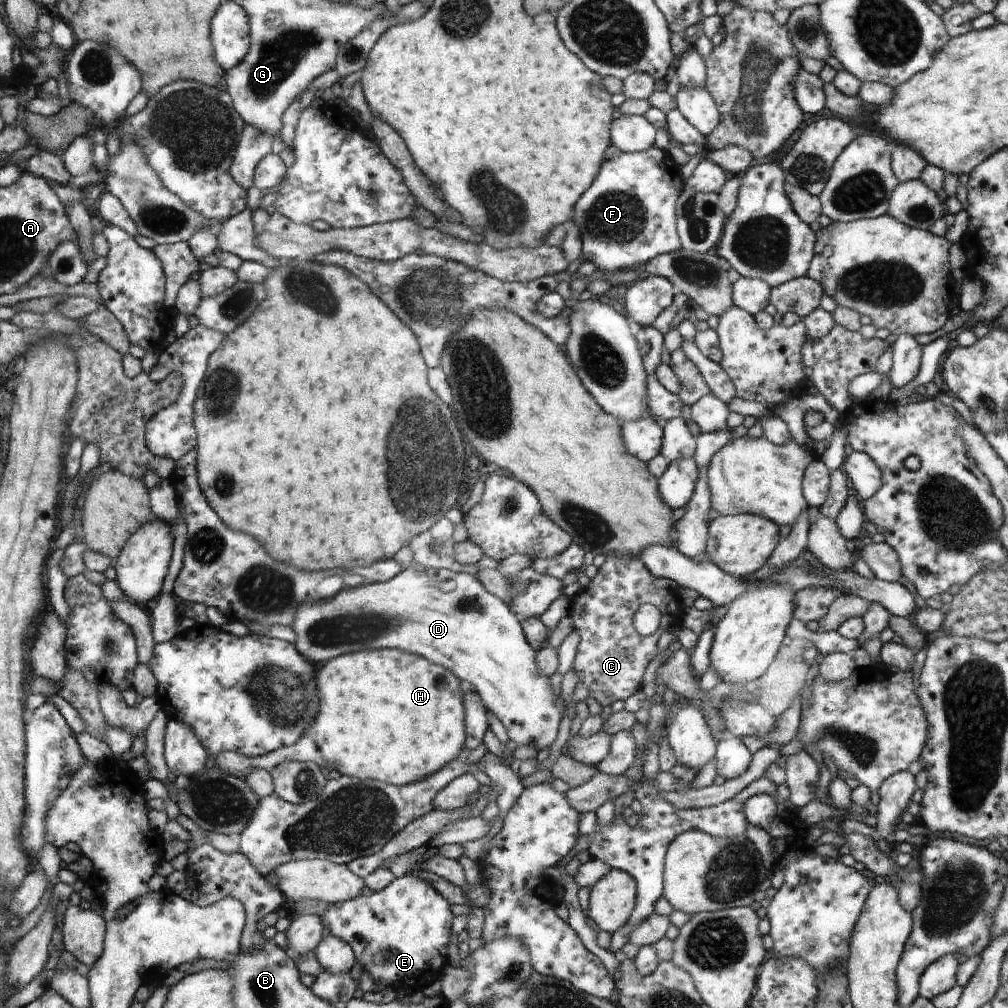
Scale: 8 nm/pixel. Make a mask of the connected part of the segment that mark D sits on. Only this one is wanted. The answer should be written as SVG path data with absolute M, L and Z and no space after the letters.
M413 562L386 582L342 590L333 599L301 605L291 627L298 638L294 644L308 660L314 660L314 664L326 662L338 654L378 648L400 648L426 657L449 669L462 682L470 682L485 708L502 722L509 740L517 746L532 744L539 752L556 740L562 716L548 678L536 668L536 652L526 644L524 626L508 604L470 573L431 569Z

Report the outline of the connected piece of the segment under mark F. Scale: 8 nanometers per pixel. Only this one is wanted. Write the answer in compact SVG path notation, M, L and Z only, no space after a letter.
M610 146L601 170L588 191L577 202L577 211L572 221L579 230L582 241L581 254L586 262L592 263L598 271L620 272L638 268L654 257L672 252L681 247L676 226L676 201L685 188L680 172L681 166L666 150L651 146L637 153L625 153Z

